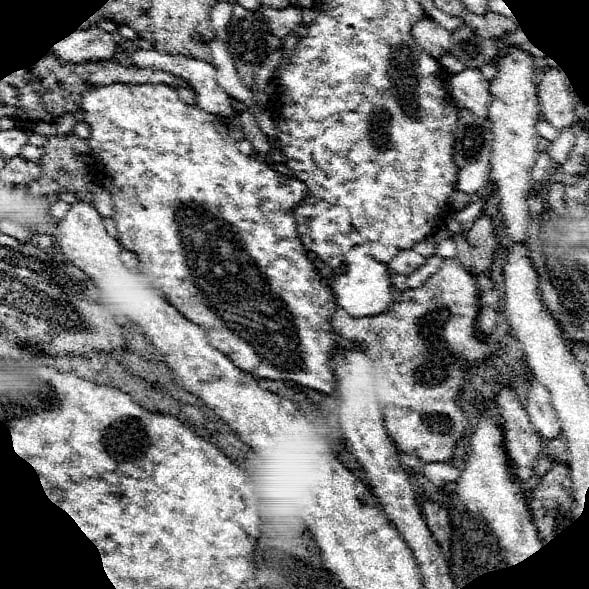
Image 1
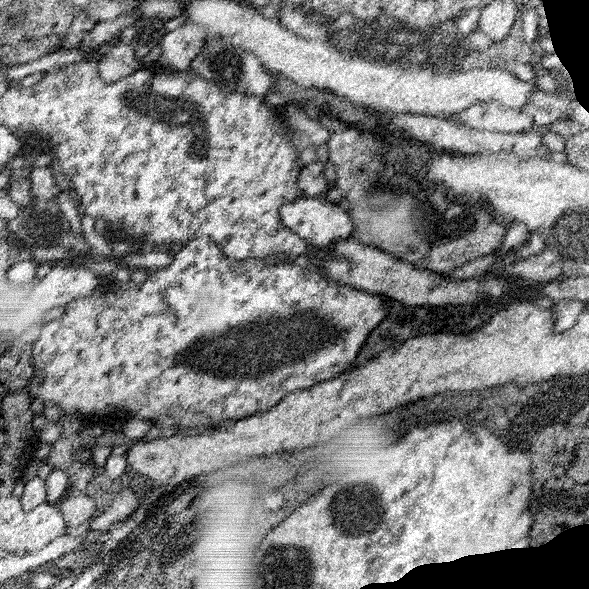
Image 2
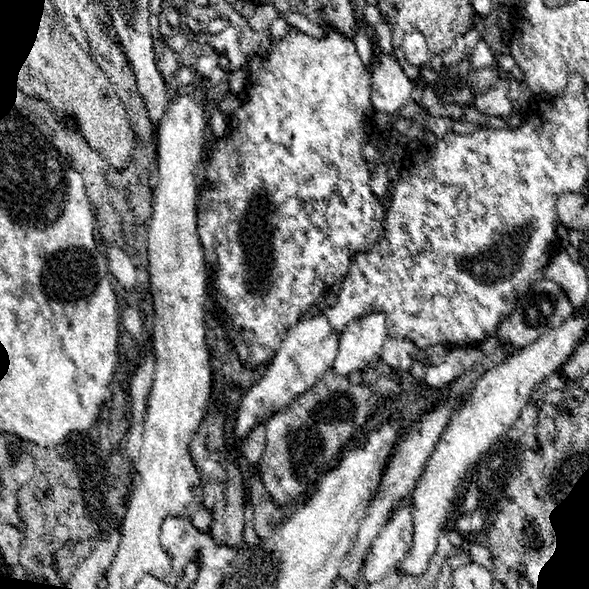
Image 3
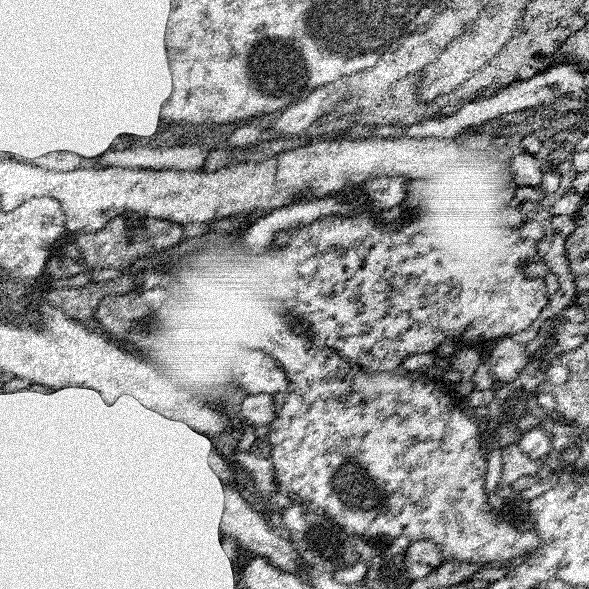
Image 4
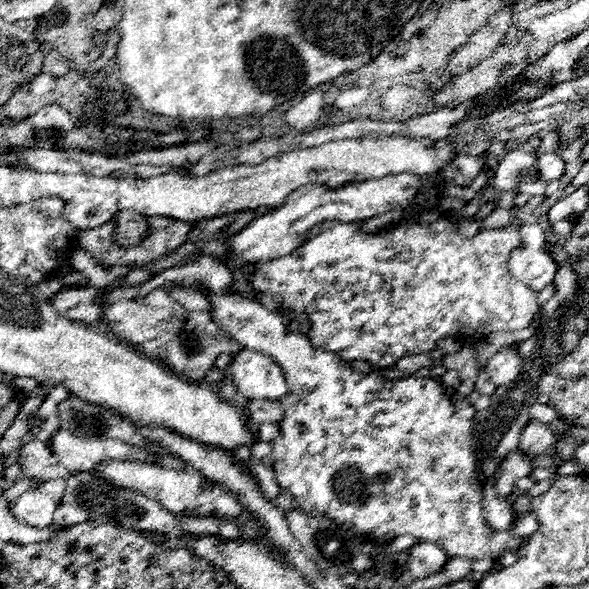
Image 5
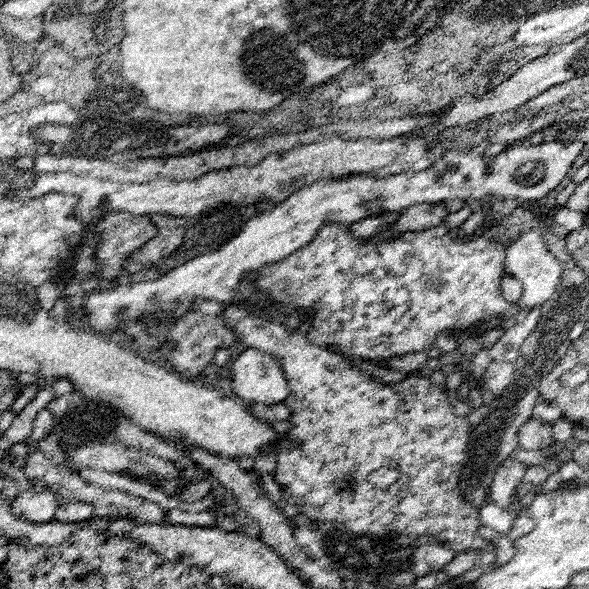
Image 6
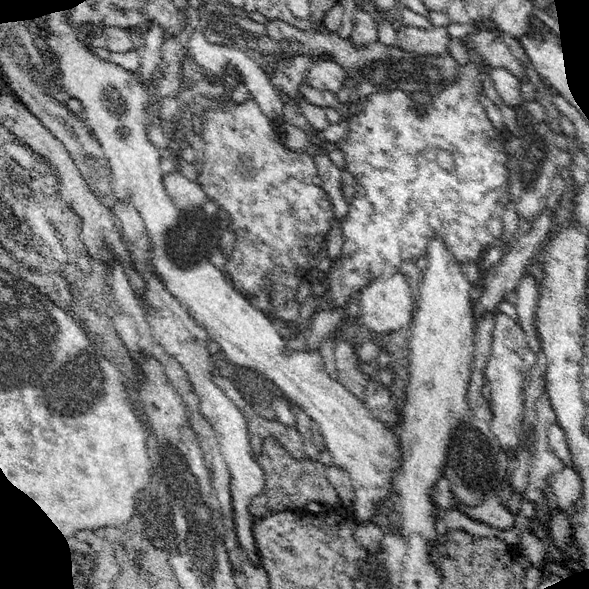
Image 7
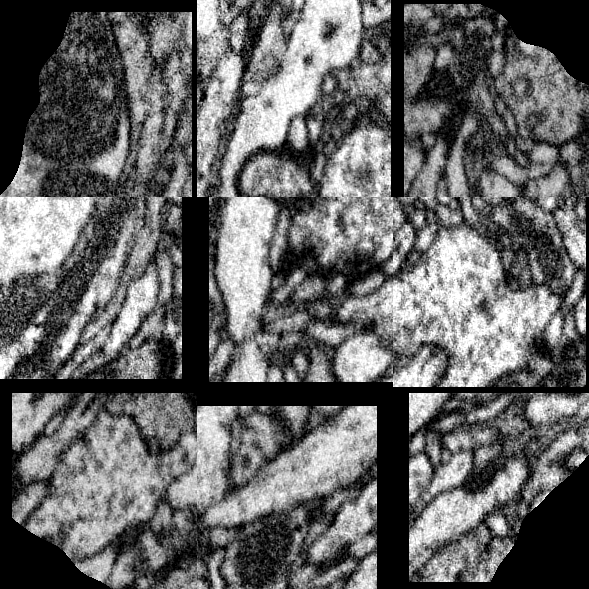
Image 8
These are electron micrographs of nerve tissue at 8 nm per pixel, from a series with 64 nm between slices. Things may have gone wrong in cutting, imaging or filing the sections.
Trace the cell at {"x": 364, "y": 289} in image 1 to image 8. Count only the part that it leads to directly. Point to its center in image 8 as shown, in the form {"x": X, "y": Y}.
{"x": 361, "y": 360}

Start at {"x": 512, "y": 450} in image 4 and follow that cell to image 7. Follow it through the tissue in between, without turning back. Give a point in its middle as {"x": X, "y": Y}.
{"x": 431, "y": 40}

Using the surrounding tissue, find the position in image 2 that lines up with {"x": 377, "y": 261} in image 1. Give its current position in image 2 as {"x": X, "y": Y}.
{"x": 299, "y": 206}

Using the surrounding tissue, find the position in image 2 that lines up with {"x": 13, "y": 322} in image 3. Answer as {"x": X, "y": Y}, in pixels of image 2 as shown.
{"x": 423, "y": 546}

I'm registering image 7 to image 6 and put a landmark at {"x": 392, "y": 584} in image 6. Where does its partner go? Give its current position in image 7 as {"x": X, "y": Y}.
{"x": 546, "y": 122}

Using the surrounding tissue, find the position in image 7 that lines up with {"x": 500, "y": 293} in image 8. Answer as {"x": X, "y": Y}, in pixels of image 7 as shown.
{"x": 430, "y": 135}

